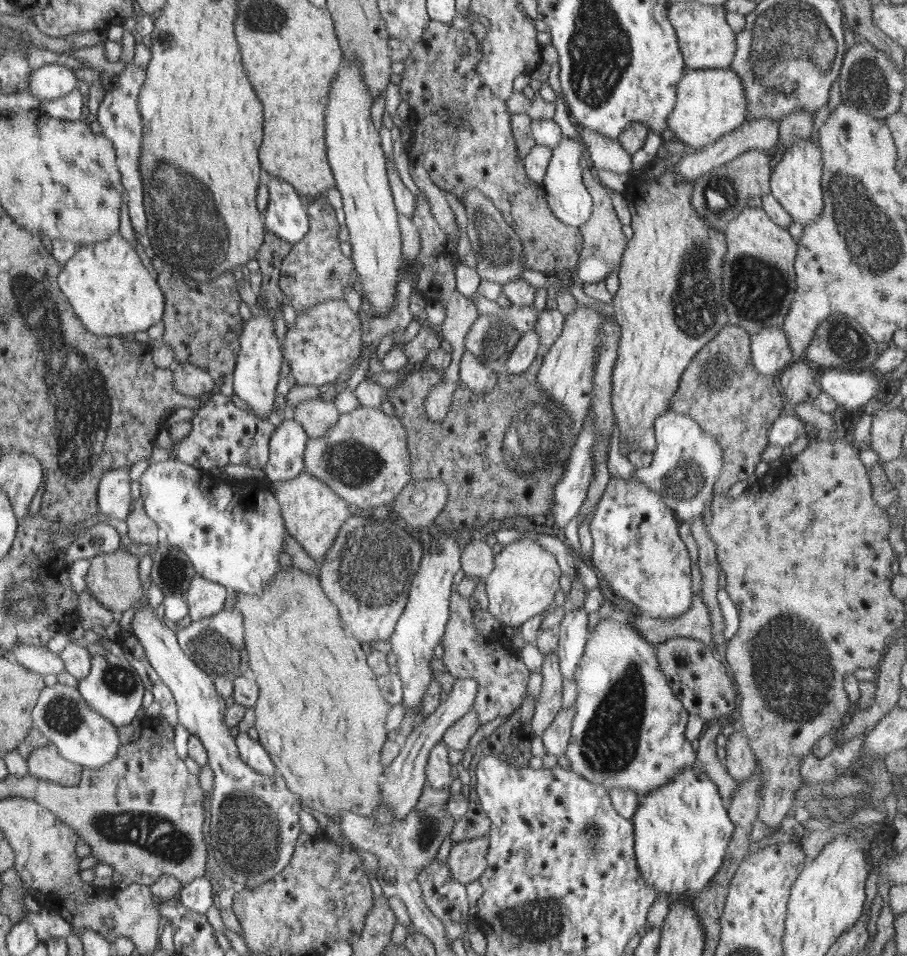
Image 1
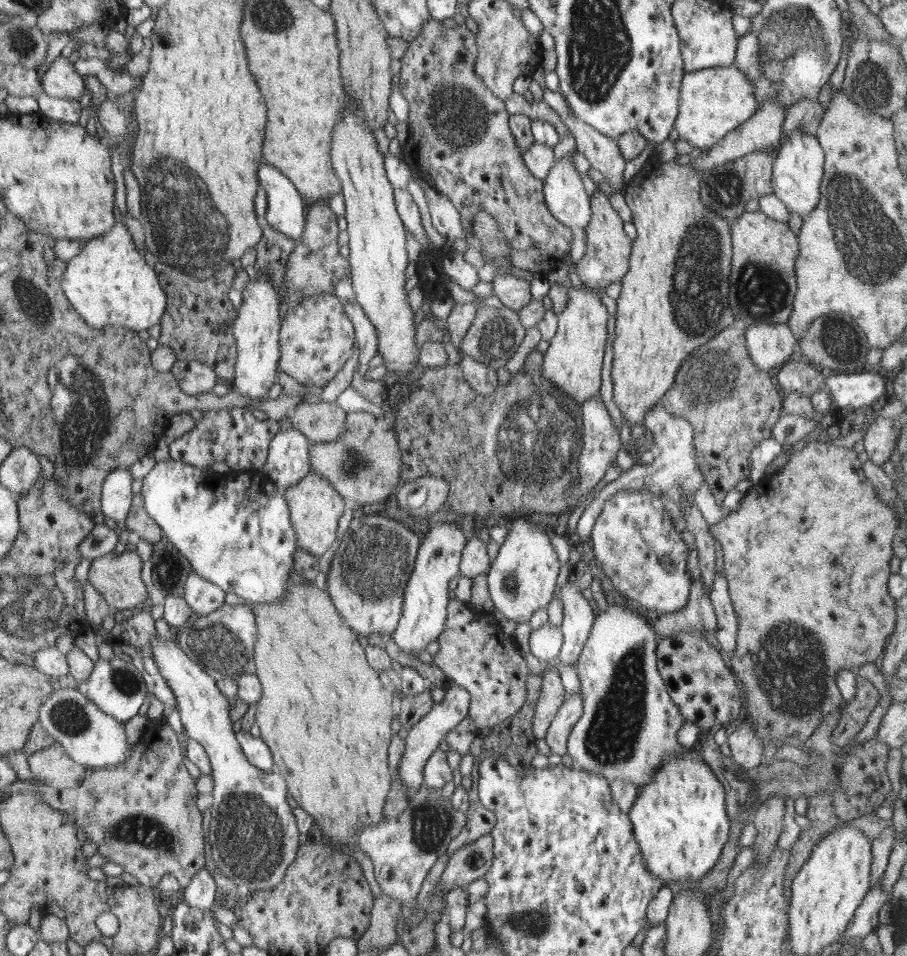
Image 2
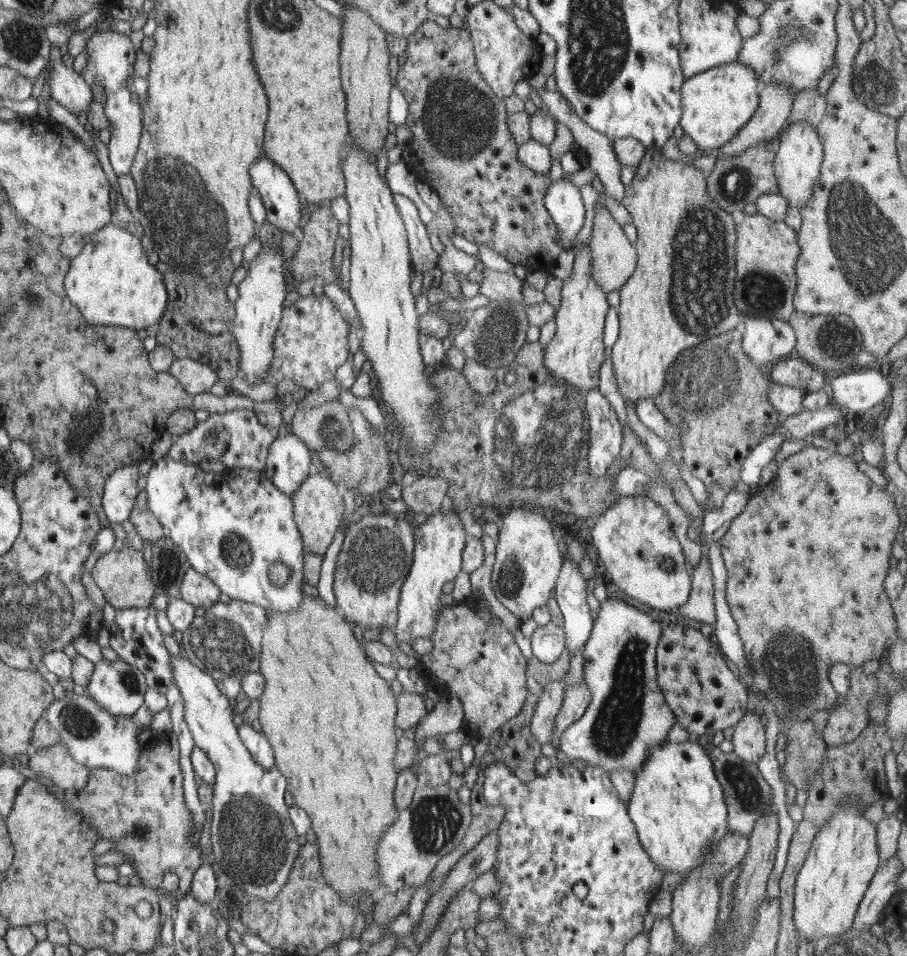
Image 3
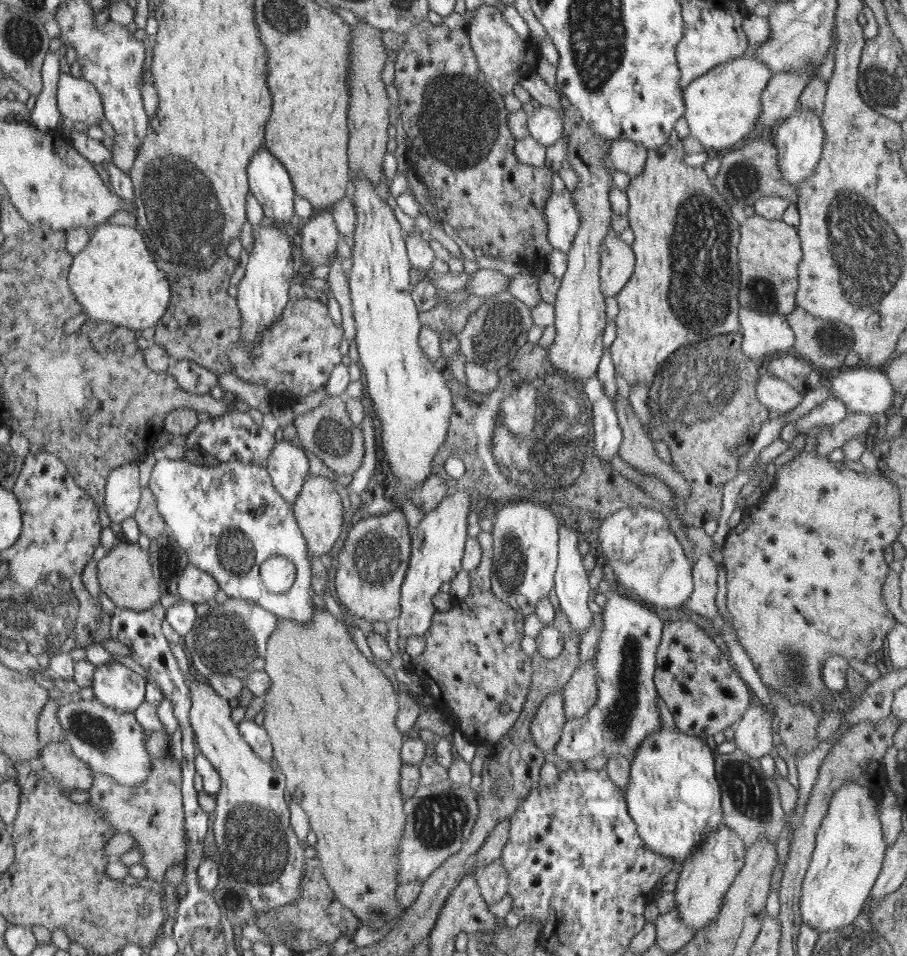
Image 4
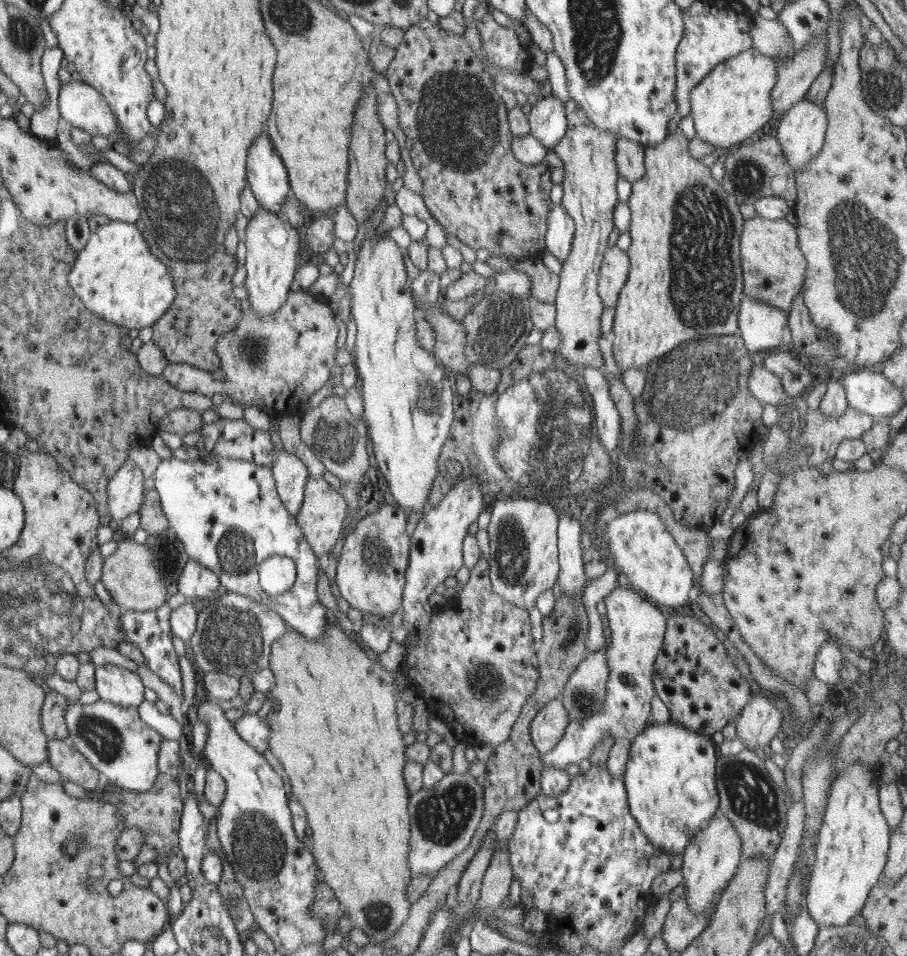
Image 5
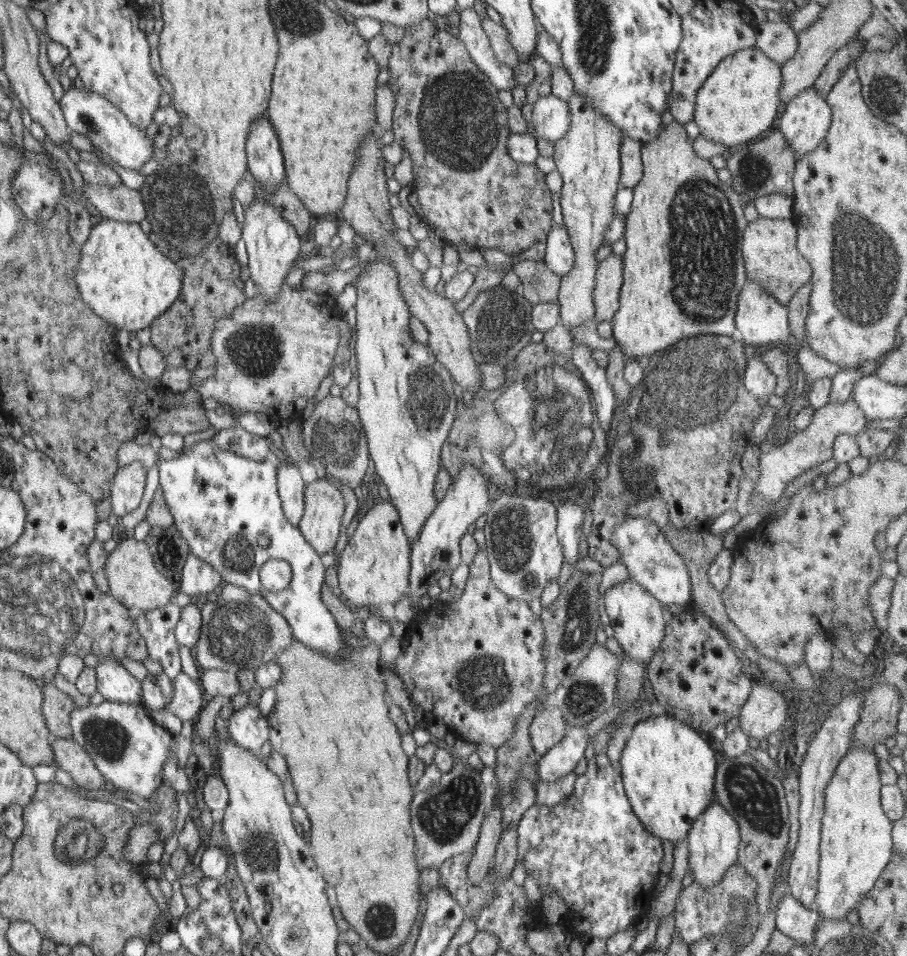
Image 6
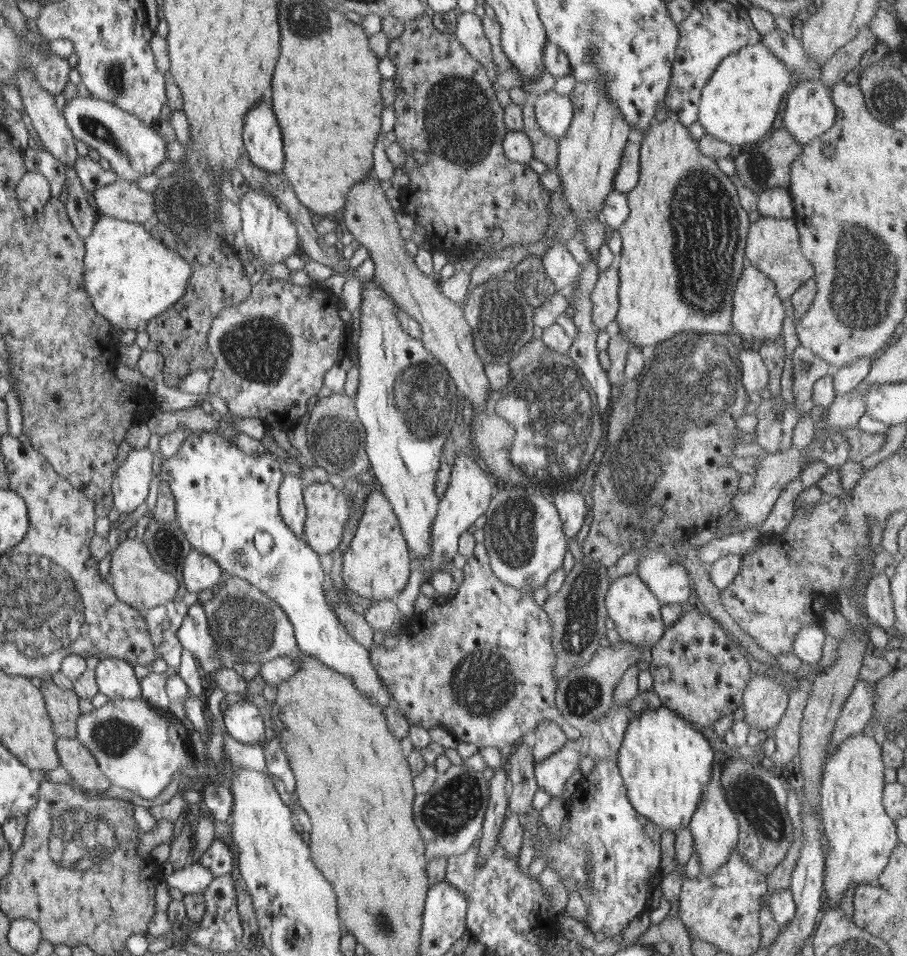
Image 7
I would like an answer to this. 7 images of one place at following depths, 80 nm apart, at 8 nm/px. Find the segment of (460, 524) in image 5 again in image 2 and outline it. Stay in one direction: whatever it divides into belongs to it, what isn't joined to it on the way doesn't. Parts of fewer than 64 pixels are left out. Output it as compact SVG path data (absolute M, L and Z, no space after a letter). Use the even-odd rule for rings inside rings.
M448 522L438 523L434 526L429 526L426 529L428 533L424 534L424 541L421 541L416 562L414 563L413 570L409 576L406 589L404 590L404 602L403 611L399 618L399 623L395 630L390 634L390 638L393 638L396 646L404 654L408 654L411 658L417 658L412 655L414 652L420 652L420 650L426 650L426 647L430 642L437 641L442 631L445 629L445 621L447 620L447 606L449 603L448 598L448 585L453 578L461 576L460 563L463 548L468 541L461 529L458 529L455 525L448 524Z

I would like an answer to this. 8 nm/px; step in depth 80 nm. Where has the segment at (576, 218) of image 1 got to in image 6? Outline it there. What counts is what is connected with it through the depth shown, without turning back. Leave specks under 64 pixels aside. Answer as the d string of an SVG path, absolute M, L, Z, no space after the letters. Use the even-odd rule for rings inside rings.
M552 224L547 234L546 246L544 261L546 266L552 269L559 278L569 273L575 263L575 254L566 226Z

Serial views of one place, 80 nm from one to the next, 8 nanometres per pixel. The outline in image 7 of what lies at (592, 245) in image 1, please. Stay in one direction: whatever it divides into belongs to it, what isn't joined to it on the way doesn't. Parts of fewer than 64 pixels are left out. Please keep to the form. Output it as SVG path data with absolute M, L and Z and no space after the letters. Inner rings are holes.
M609 267L597 275L596 284L590 293L590 301L594 306L593 324L598 331L614 329L619 310L619 270Z

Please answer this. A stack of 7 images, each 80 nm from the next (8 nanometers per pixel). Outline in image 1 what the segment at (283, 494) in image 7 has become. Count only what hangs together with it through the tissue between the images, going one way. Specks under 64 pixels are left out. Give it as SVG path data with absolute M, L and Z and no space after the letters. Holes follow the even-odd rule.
M289 414L275 428L270 438L270 456L265 466L272 485L292 480L304 472L304 450L309 438L302 425Z

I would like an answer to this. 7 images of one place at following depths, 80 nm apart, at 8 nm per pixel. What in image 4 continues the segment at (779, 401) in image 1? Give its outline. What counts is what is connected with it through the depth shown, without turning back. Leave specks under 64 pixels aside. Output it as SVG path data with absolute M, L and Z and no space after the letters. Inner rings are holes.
M739 330L681 347L668 358L655 376L654 383L648 387L647 405L653 412L653 424L650 424L648 434L653 442L668 445L668 456L672 457L672 464L676 464L678 472L691 485L690 499L677 497L673 489L680 520L686 527L698 528L708 519L718 518L723 505L724 485L739 473L738 464L752 449L762 422L767 424L773 415L758 400L757 392L753 389L762 365L741 350L742 338Z

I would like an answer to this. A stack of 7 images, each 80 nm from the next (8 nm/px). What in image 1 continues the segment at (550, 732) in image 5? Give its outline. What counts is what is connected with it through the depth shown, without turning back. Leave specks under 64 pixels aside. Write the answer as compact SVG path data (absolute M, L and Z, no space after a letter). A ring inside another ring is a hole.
M557 651L545 654L543 659L542 688L538 700L535 701L535 711L531 718L531 731L538 736L549 727L562 706L563 676L559 669Z

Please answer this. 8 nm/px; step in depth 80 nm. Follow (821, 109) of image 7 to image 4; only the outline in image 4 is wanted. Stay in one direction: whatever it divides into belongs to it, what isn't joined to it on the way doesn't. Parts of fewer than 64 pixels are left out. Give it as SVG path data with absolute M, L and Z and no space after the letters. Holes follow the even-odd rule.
M798 108L788 118L785 118L784 123L774 132L772 140L778 151L778 168L783 179L796 186L796 191L799 184L814 172L820 162L824 137L820 114L802 108Z

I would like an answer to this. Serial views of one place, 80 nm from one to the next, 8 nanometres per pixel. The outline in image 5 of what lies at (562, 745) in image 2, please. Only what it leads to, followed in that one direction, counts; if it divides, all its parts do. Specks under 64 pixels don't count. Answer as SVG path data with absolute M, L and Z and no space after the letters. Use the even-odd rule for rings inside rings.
M605 651L587 653L563 686L560 698L570 721L590 718L604 706L609 670Z

